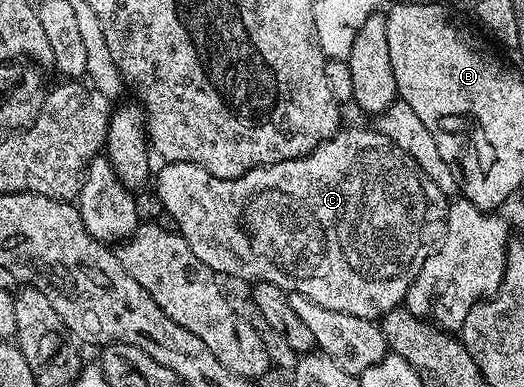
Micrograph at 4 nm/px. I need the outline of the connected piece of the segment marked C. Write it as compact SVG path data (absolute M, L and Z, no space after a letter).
M339 128L337 135L317 145L308 155L297 157L291 161L265 165L232 179L213 177L208 171L204 171L204 167L200 167L196 163L171 161L163 164L161 166L163 169L159 173L157 170L156 173L156 181L158 177L156 191L160 195L160 203L163 210L172 214L176 219L178 232L186 240L188 247L192 247L196 259L200 259L200 263L204 263L208 268L214 270L215 274L227 273L230 277L243 277L244 280L250 281L249 283L267 281L276 287L285 289L287 294L304 295L308 299L312 299L312 303L320 303L320 307L328 307L328 311L340 311L348 315L363 317L369 321L381 319L405 302L408 287L414 282L416 275L427 268L429 261L426 260L430 257L430 248L433 245L435 248L439 244L446 228L448 199L442 194L440 187L436 187L436 183L432 183L432 179L428 179L428 175L424 175L422 168L404 150L396 147L396 143L392 143L392 139L379 133L377 128L346 128Z

